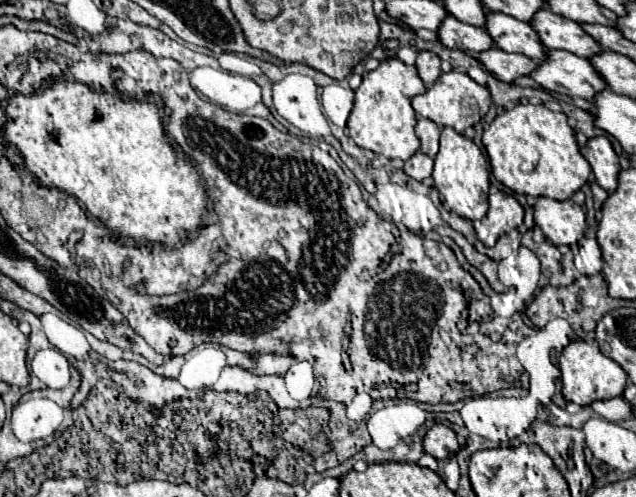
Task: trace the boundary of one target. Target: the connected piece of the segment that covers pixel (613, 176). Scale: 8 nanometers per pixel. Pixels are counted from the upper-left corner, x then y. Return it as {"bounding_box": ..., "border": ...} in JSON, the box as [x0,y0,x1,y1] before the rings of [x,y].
{"bounding_box":[582,136,620,192],"border":[[[606,136],[590,138],[588,144],[582,148],[582,154],[590,162],[592,172],[596,176],[596,182],[606,192],[614,192],[618,186],[620,164],[618,164],[618,154],[614,152],[610,140]]]}

